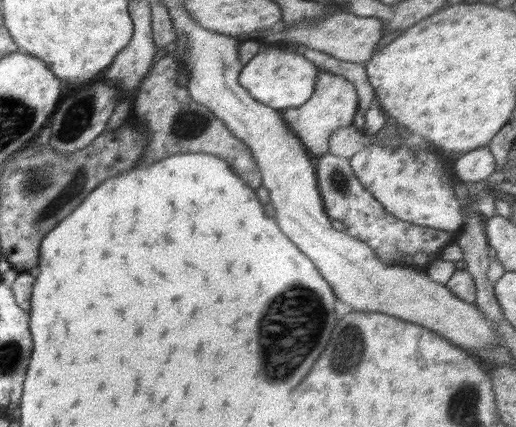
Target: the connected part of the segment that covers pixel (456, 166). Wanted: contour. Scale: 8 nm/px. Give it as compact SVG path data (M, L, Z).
M481 147L461 155L451 162L456 180L471 184L485 180L495 170L495 160L488 147Z

